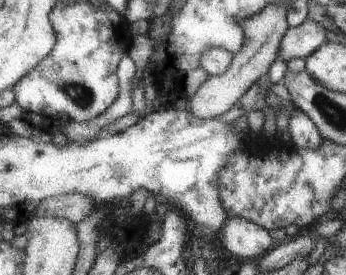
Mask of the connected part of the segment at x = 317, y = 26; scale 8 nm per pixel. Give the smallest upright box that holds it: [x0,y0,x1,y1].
[279,18,329,64]

